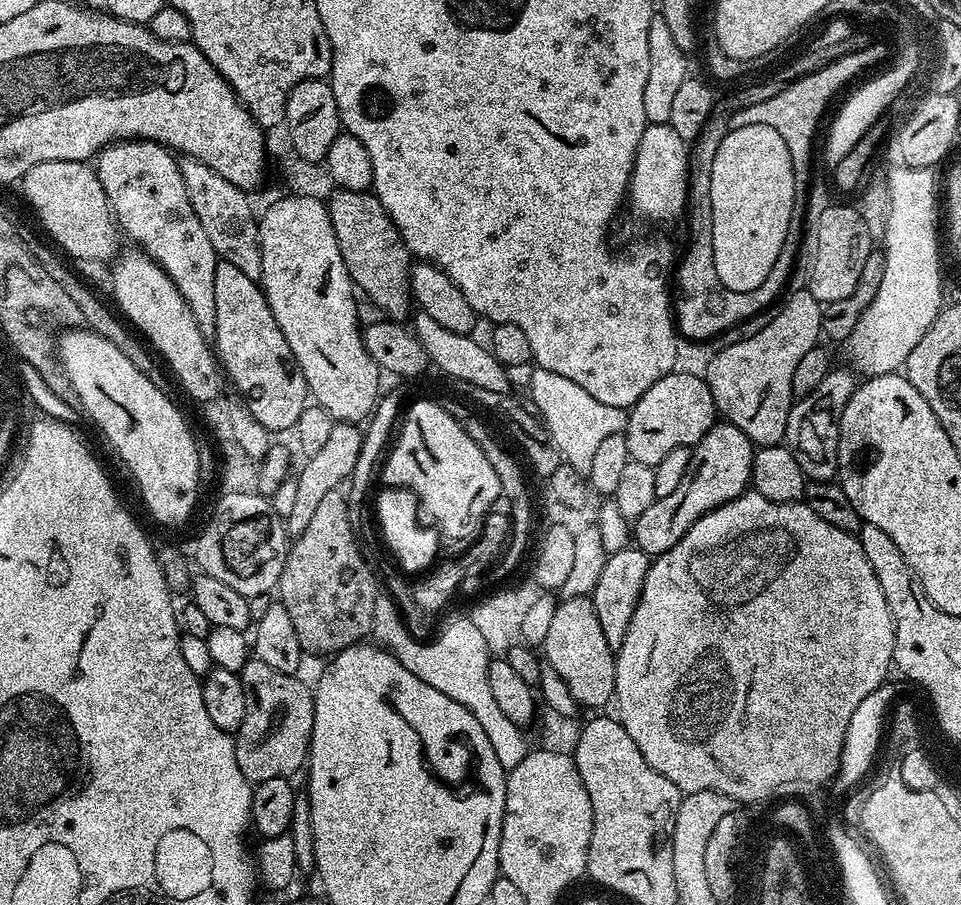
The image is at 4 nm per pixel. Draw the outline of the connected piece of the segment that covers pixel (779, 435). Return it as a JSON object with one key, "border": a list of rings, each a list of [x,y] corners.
{"border":[[[797,288],[789,291],[783,300],[784,309],[777,316],[773,315],[769,318],[766,326],[762,326],[762,330],[758,330],[754,338],[734,342],[734,346],[721,347],[713,355],[706,375],[708,389],[716,403],[717,413],[727,423],[738,426],[738,430],[742,430],[742,434],[746,434],[746,438],[756,446],[780,444],[783,441],[786,418],[794,403],[791,388],[794,370],[797,369],[798,362],[806,357],[812,348],[817,347],[819,340],[816,339],[821,339],[822,336],[820,329],[823,316],[822,305],[818,298],[814,298],[812,292],[809,292],[807,288]]]}

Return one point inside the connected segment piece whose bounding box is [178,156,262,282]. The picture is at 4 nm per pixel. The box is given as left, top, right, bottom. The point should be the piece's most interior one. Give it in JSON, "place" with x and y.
{"place":[224,211]}

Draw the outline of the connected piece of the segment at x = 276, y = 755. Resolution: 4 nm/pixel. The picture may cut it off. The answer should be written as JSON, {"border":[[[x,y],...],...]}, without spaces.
{"border":[[[249,658],[239,672],[246,694],[246,718],[235,733],[238,770],[255,786],[270,778],[292,778],[295,772],[305,767],[308,744],[312,740],[314,726],[314,692],[296,674],[282,674],[273,670],[266,662]]]}

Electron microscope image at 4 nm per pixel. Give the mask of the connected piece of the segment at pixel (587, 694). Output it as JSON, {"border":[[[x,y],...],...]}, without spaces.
{"border":[[[588,596],[564,598],[557,603],[542,651],[543,659],[554,666],[581,709],[604,710],[607,704],[609,707],[613,703],[616,694],[616,654],[610,642],[606,642],[606,634],[602,634],[598,614],[594,614],[594,606]]]}

